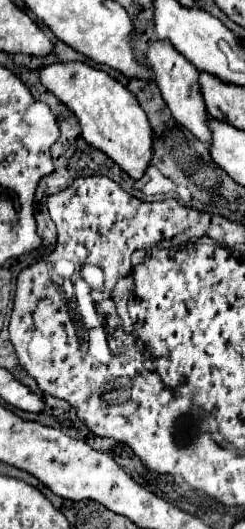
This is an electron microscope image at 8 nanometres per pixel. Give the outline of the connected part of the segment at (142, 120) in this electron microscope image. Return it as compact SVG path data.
M53 63L39 71L41 83L79 119L83 139L107 153L129 177L141 179L153 159L153 129L137 97L105 71L85 63Z

